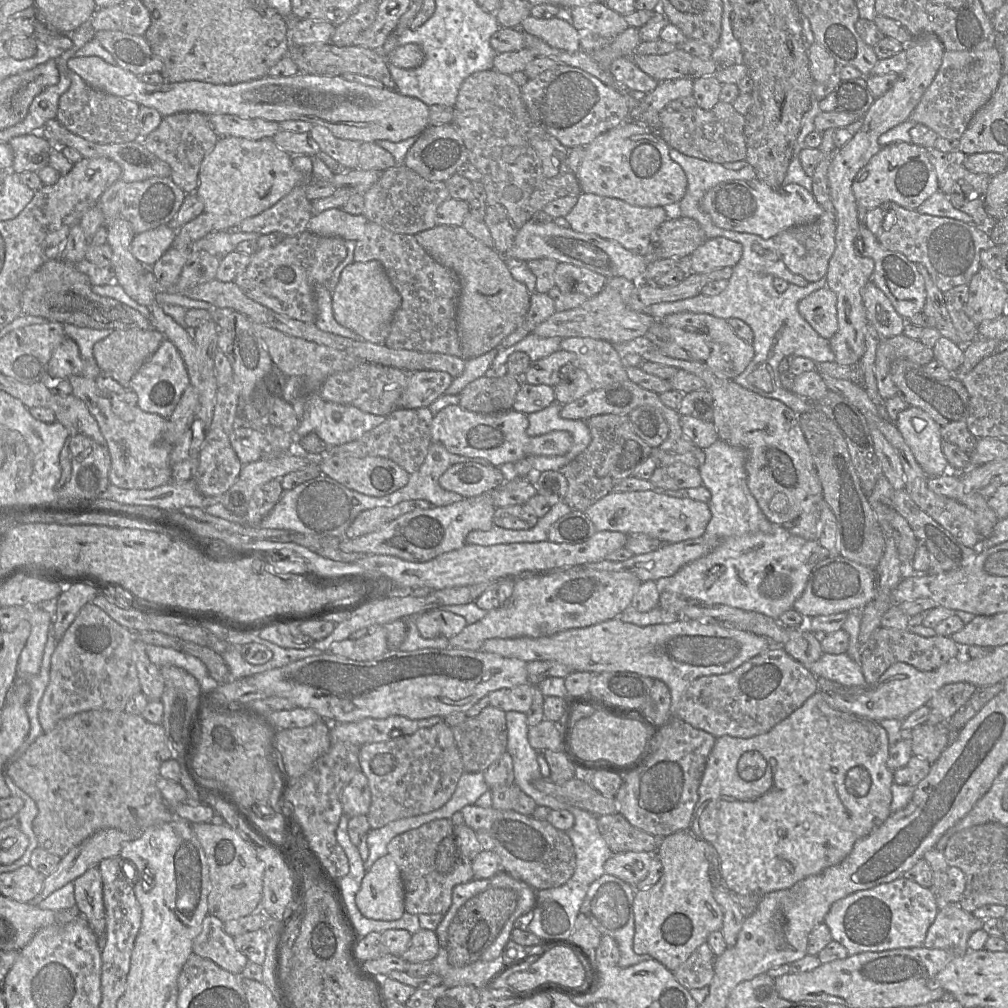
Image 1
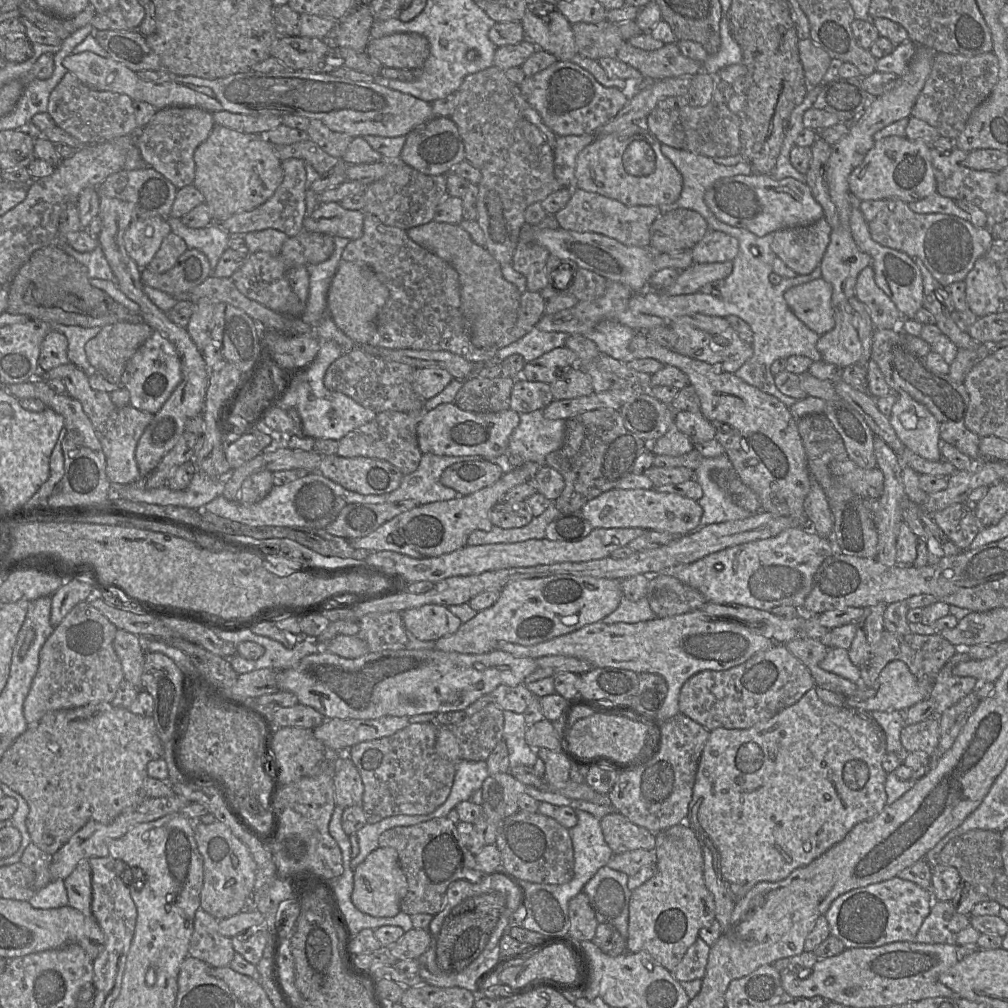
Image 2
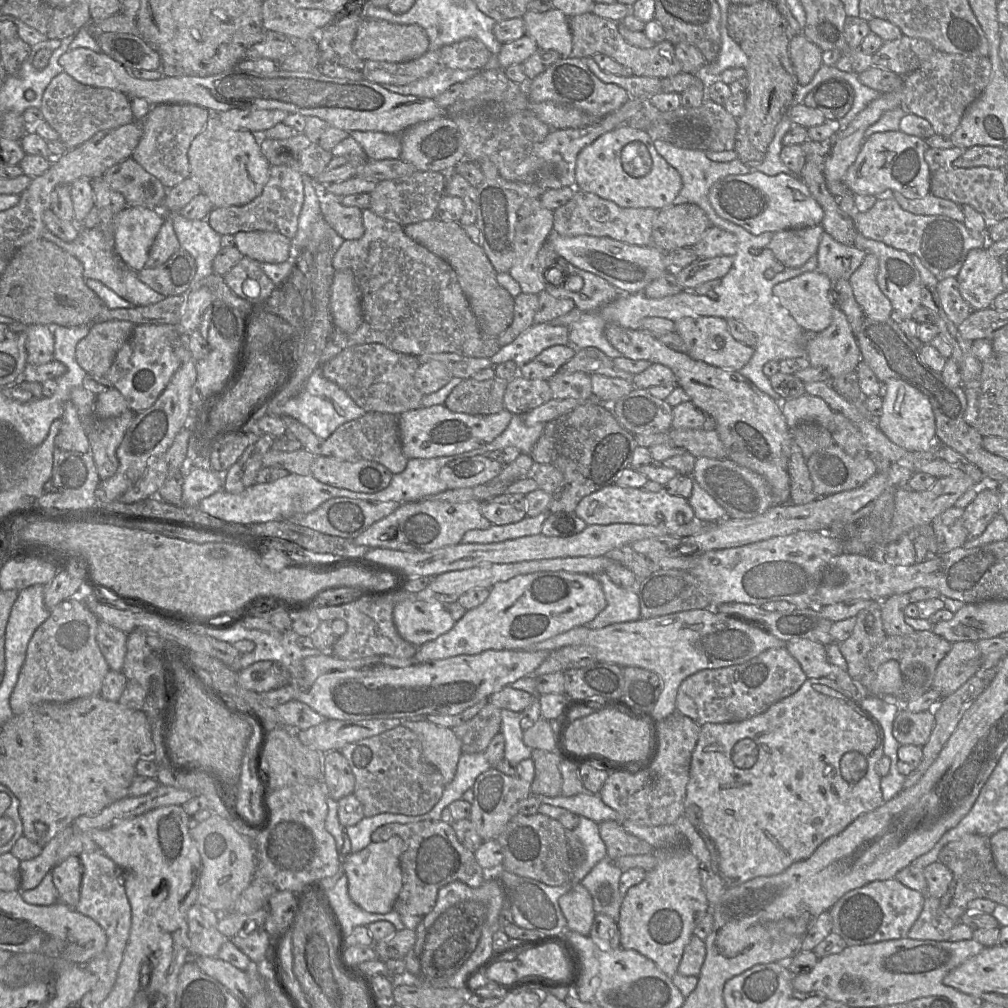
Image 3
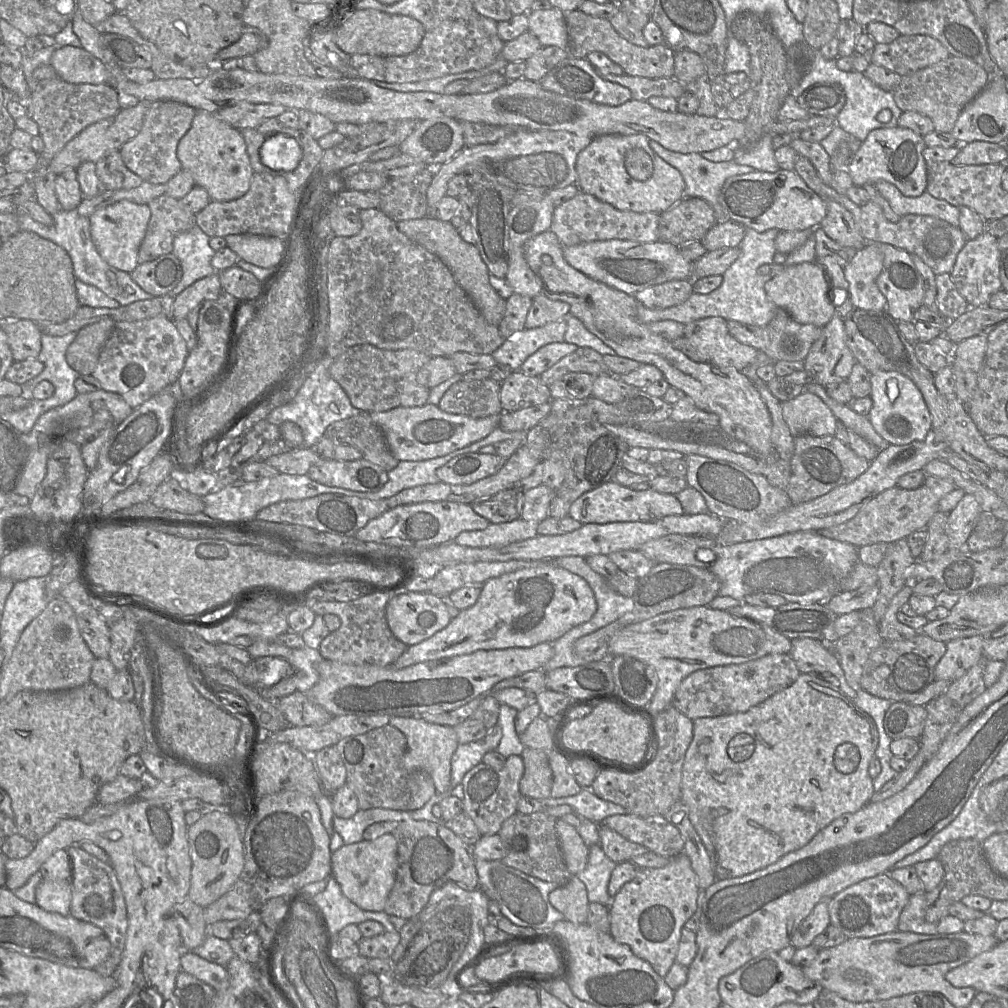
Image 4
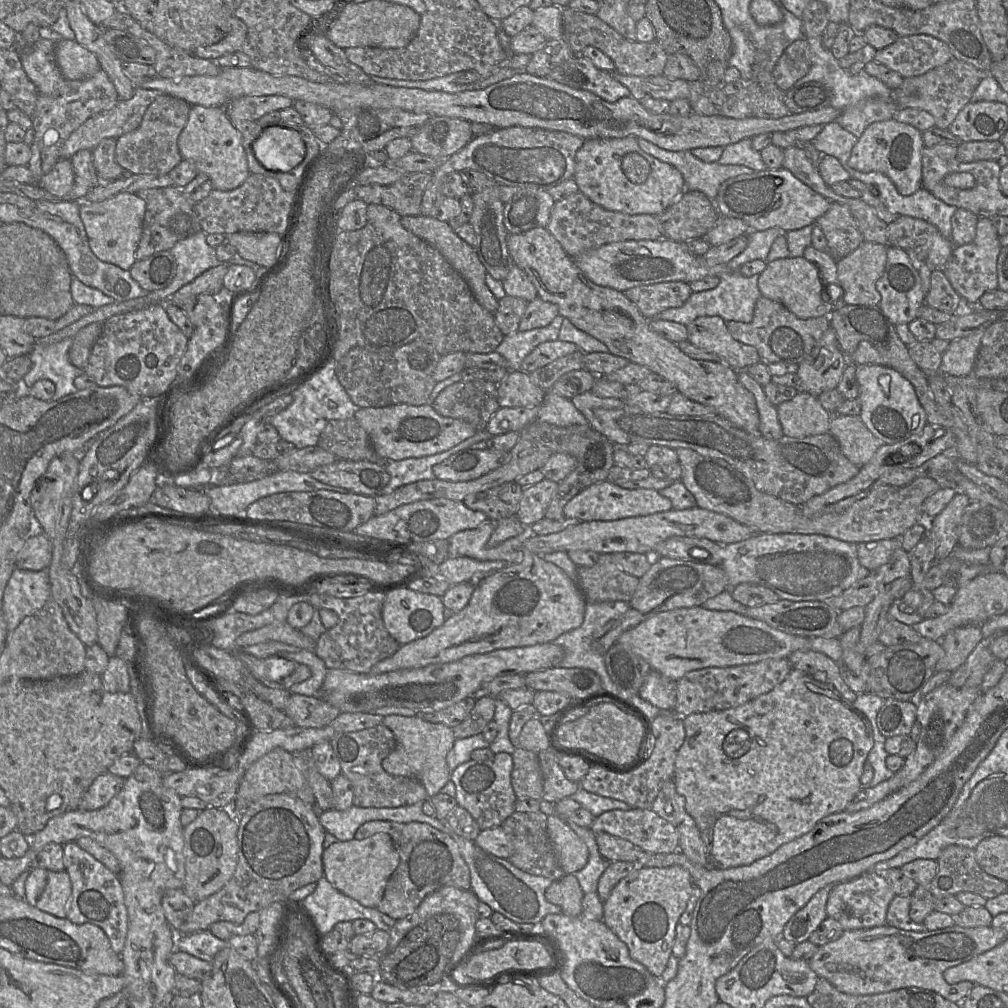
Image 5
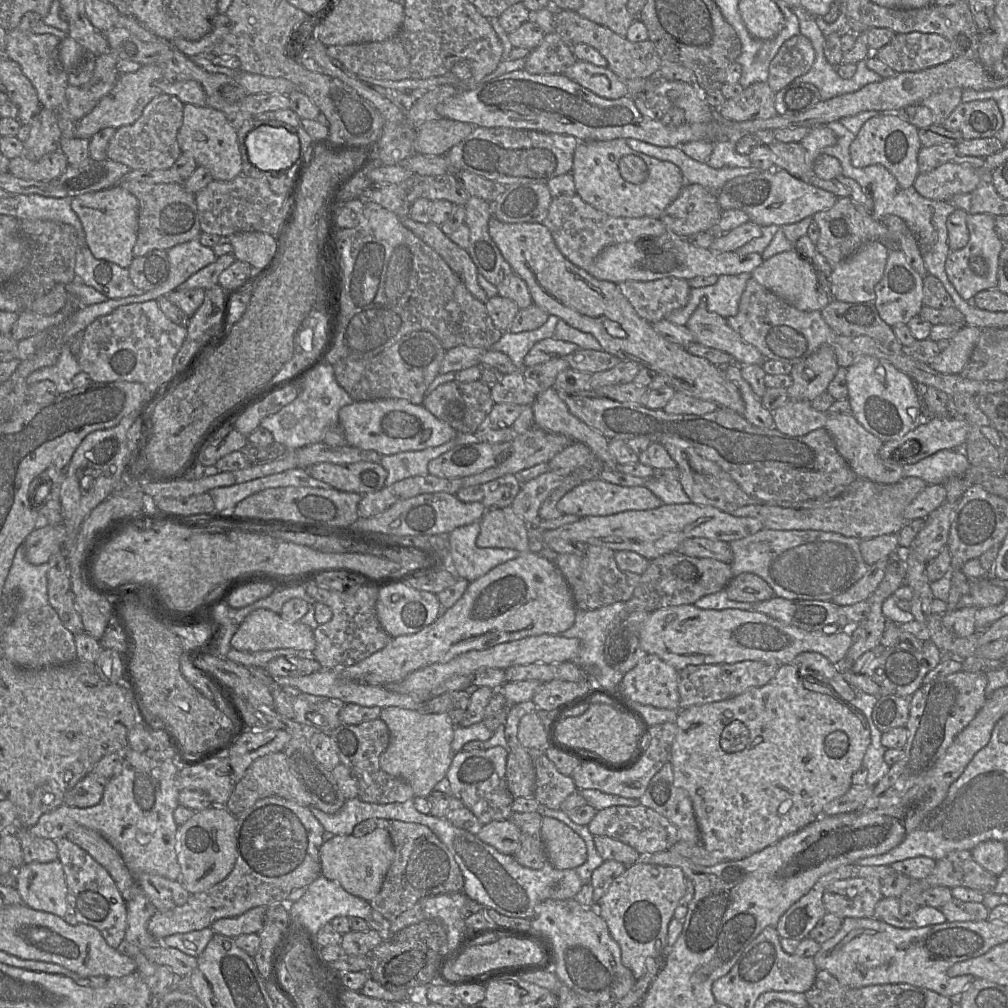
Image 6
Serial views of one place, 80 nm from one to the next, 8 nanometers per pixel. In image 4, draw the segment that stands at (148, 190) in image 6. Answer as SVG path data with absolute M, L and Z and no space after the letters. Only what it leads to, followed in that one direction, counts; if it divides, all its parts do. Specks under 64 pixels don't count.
M163 194L148 203L151 215L140 244L138 264L169 254L174 238L196 225L195 215L181 207L179 201Z

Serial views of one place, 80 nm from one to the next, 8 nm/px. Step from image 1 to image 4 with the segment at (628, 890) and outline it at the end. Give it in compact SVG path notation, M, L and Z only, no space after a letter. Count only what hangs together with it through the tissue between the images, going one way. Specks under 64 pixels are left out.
M599 844L589 846L587 866L577 877L585 884L590 903L601 903L608 908L611 906L613 897L608 892L608 885L616 865Z

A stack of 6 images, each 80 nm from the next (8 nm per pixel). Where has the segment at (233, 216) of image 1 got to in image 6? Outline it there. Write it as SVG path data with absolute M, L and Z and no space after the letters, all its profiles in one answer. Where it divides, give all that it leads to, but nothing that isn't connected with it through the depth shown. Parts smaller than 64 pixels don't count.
M184 104L177 142L181 152L191 156L198 166L207 168L213 179L228 181L241 174L242 158L237 132L221 111L209 106Z

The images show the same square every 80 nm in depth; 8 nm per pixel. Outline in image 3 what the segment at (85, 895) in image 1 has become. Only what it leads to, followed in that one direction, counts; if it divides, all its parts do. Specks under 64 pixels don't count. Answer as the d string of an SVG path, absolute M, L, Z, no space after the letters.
M77 856L57 864L50 872L59 902L75 909L80 899L83 866Z

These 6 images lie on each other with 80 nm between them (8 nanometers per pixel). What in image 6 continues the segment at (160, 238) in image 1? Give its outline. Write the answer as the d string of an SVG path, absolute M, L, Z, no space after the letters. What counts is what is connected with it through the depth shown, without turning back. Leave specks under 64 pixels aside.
M119 185L72 198L71 208L83 226L87 245L97 259L128 268L138 233L138 200Z

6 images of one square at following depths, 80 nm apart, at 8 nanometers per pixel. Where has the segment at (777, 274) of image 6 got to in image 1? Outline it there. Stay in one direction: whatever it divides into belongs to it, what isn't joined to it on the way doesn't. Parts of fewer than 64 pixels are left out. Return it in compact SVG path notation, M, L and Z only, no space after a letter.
M829 287L803 298L798 311L821 337L830 339L837 332L837 297Z

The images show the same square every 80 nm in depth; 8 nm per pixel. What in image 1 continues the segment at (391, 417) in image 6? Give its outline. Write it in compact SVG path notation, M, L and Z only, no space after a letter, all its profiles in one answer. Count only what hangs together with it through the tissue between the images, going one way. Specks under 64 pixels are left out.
M449 405L434 415L431 424L432 443L442 443L446 450L466 457L480 457L495 467L515 463L528 456L562 456L572 447L573 438L566 431L552 431L531 437L526 433L527 414L513 409L503 413L476 413L459 405Z

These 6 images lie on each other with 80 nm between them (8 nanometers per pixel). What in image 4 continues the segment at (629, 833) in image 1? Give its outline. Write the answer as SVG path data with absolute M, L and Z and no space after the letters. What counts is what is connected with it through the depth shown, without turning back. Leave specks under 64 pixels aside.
M599 826L600 846L612 861L618 863L630 861L649 851L640 844L631 842L610 828Z

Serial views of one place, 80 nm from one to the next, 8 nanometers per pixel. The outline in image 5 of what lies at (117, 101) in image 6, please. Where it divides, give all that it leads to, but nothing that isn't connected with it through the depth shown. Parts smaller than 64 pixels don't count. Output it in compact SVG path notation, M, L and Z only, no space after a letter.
M136 84L134 95L129 100L118 100L113 107L87 119L66 139L60 150L60 159L68 159L79 150L95 148L105 138L114 138L138 128L148 106L161 95L159 91L145 89Z

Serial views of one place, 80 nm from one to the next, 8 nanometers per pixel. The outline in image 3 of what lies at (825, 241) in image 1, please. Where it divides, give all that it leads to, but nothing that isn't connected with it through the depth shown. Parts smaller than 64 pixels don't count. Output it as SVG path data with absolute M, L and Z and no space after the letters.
M821 224L774 232L769 243L775 258L786 268L799 268L817 254L819 242L825 232Z

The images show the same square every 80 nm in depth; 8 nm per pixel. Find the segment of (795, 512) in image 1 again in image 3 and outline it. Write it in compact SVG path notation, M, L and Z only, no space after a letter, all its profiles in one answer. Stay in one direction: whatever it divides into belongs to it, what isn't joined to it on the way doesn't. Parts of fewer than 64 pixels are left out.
M608 324L604 334L610 344L624 357L647 360L670 368L676 376L677 385L690 397L691 402L715 420L715 430L727 449L728 459L767 480L774 495L773 506L790 502L788 463L792 451L791 429L774 399L760 391L738 371L694 360L688 354L664 345L649 331Z

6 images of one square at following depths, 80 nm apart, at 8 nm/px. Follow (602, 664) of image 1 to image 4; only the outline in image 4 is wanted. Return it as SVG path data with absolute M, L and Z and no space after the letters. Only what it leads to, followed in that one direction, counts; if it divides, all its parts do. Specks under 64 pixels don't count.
M695 606L665 612L642 622L625 626L611 638L608 647L609 658L617 655L629 656L653 666L657 674L657 689L647 706L656 716L672 705L680 683L691 673L711 667L743 664L768 654L787 654L791 645L790 639L763 623L737 617L728 611L712 609L708 606Z

